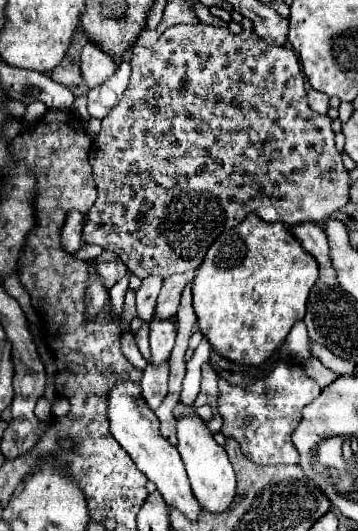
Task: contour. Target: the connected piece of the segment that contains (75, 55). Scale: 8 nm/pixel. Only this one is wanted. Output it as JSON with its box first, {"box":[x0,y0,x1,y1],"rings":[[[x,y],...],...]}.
{"box":[50,30,90,96],"rings":[[[78,30],[78,34],[74,34],[74,42],[70,44],[70,50],[66,52],[66,58],[50,72],[50,78],[68,86],[74,92],[74,96],[86,96],[90,90],[80,74],[80,52],[86,42],[88,42],[86,34],[82,36],[82,32]]]}

